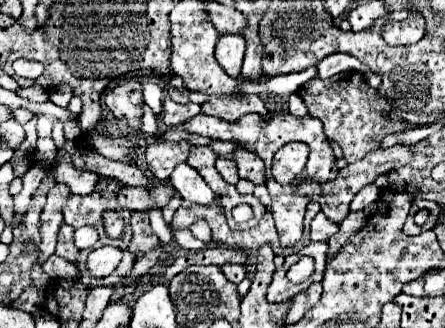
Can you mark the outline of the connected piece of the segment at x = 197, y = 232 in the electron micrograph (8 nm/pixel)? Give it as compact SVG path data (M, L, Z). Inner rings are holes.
M198 220L198 222L194 222L189 229L192 230L192 234L194 234L196 238L200 238L204 244L210 244L210 242L212 242L212 238L210 238L210 232L208 232L208 224L206 224L204 220Z

